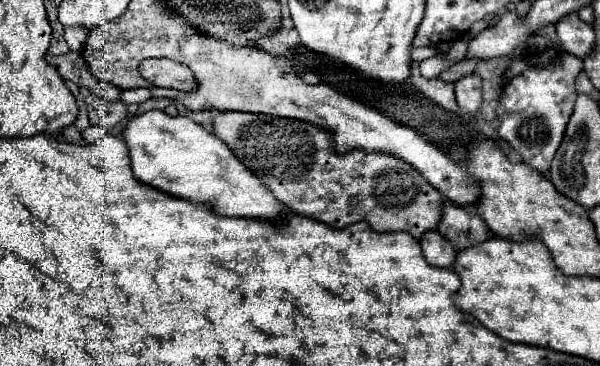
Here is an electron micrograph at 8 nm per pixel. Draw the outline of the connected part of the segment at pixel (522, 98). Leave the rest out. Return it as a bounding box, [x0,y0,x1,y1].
[497,54,581,172]

